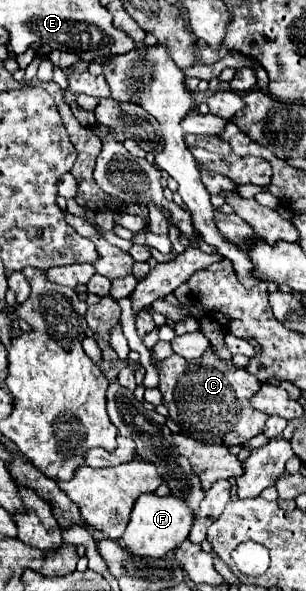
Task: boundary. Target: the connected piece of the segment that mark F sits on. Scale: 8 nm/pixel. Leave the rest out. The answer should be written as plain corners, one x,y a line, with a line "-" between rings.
142,494
138,502
134,504
126,532
122,534
122,546
134,556
162,558
188,538
192,524
194,524
194,516
184,500
174,498
174,496

